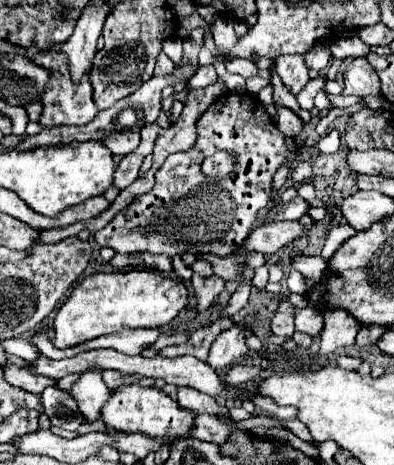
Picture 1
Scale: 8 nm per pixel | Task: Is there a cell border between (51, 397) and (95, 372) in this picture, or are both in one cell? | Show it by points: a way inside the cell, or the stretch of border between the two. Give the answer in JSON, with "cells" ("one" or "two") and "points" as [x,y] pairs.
{"cells":"two","points":[[70,392],[70,394],[75,398],[79,411],[82,413],[82,416],[84,416],[84,418]]}

